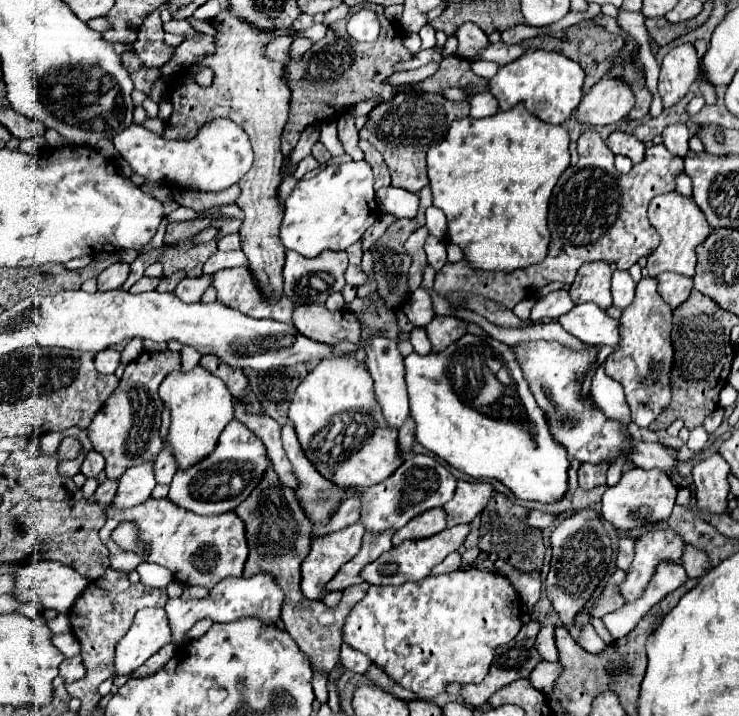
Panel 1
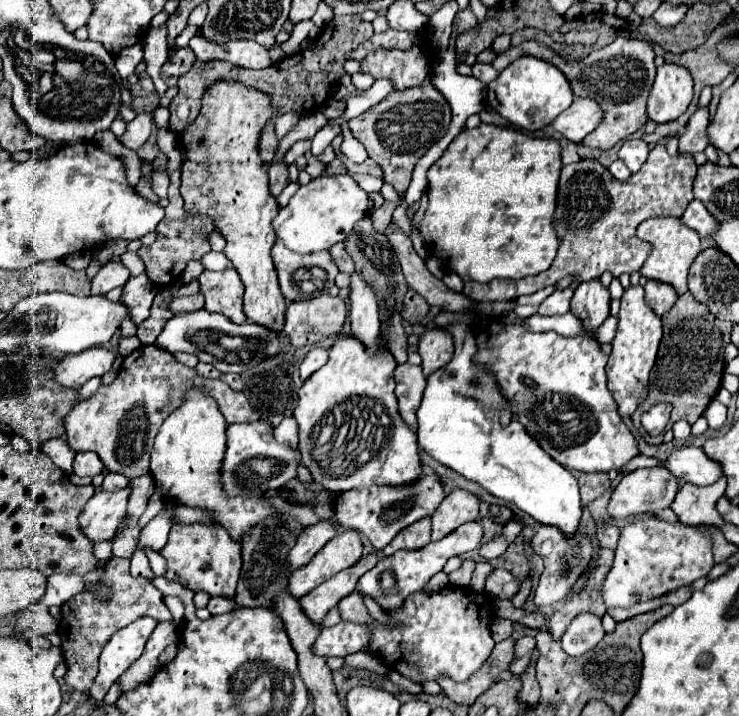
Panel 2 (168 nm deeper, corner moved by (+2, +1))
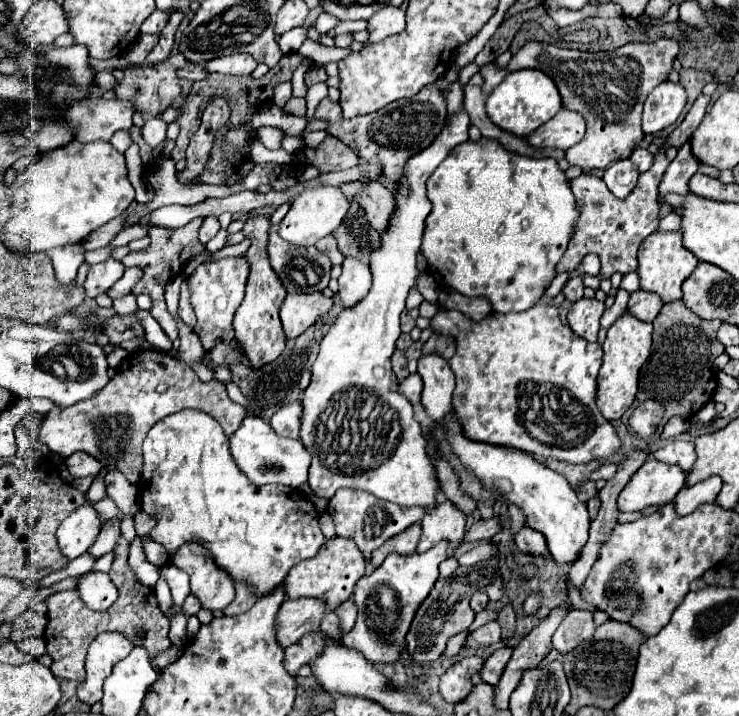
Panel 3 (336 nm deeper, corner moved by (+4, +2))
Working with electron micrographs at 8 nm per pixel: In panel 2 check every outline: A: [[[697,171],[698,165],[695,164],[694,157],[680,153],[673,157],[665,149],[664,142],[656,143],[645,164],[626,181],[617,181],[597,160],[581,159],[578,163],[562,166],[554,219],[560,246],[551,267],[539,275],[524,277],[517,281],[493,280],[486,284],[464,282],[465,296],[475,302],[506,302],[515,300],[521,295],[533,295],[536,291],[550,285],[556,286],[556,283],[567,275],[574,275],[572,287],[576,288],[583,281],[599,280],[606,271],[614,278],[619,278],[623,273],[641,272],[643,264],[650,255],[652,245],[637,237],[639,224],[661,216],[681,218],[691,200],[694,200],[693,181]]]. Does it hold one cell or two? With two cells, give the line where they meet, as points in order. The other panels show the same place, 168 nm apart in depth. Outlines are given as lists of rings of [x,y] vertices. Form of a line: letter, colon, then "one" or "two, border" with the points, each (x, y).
A: one

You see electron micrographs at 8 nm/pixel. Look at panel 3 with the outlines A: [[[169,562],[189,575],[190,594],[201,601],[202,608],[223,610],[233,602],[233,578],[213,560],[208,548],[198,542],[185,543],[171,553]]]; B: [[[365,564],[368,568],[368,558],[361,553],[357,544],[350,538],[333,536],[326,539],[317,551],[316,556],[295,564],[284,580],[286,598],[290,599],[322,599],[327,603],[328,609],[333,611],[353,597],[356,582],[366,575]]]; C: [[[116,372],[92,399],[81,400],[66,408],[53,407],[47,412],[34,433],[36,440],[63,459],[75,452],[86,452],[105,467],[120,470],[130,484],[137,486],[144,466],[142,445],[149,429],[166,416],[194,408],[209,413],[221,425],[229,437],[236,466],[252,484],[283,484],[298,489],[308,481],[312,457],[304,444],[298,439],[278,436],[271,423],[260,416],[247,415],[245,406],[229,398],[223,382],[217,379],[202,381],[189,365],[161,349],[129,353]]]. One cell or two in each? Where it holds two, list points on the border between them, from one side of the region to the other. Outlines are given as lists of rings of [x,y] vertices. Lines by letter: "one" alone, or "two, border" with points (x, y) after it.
A: one
B: one
C: two, border (247, 416), (236, 427), (231, 437)

